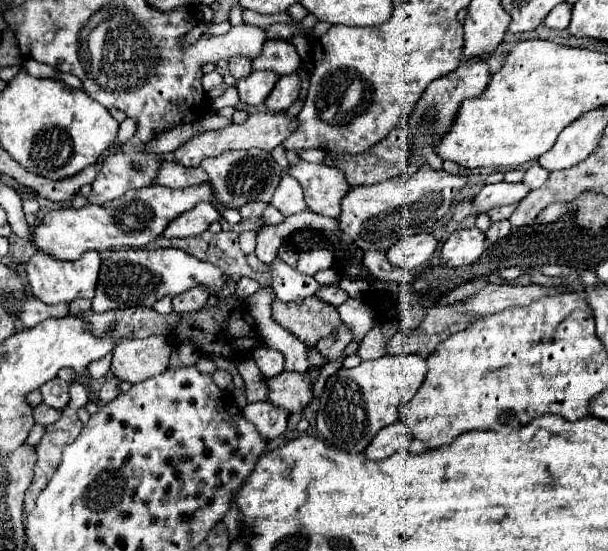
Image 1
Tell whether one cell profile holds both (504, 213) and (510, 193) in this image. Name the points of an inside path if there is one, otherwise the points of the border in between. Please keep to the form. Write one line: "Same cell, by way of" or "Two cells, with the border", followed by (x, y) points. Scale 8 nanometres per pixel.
Two cells, with the border (486, 213), (486, 210), (495, 208), (496, 206), (517, 205)

